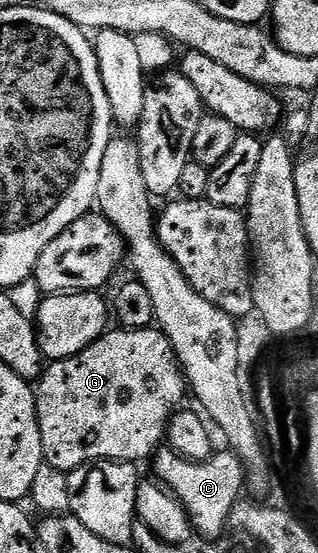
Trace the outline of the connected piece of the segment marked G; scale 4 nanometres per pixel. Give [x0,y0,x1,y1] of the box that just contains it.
[34,329,186,473]

